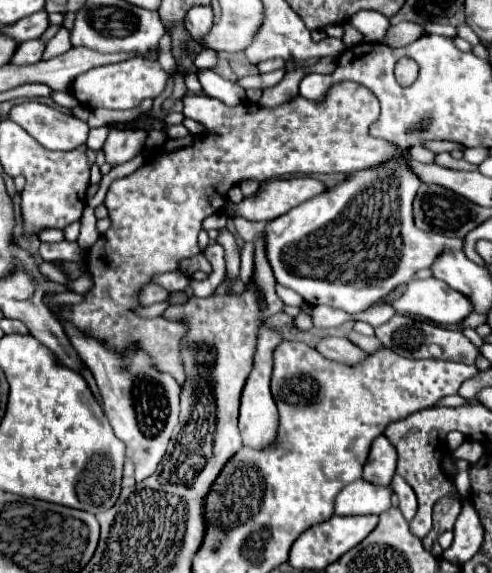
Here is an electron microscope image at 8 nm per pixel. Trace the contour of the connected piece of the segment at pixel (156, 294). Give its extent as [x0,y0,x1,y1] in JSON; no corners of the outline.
[139,284,168,306]

